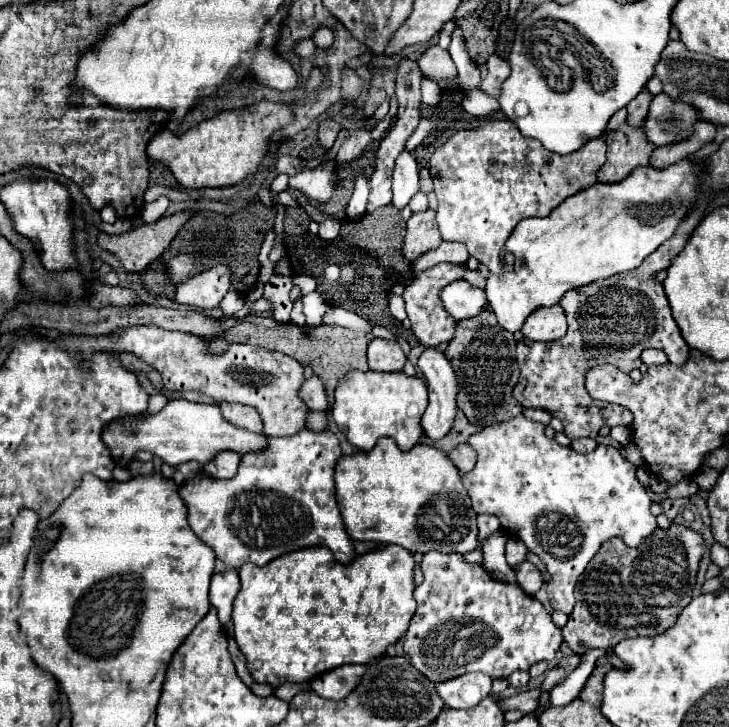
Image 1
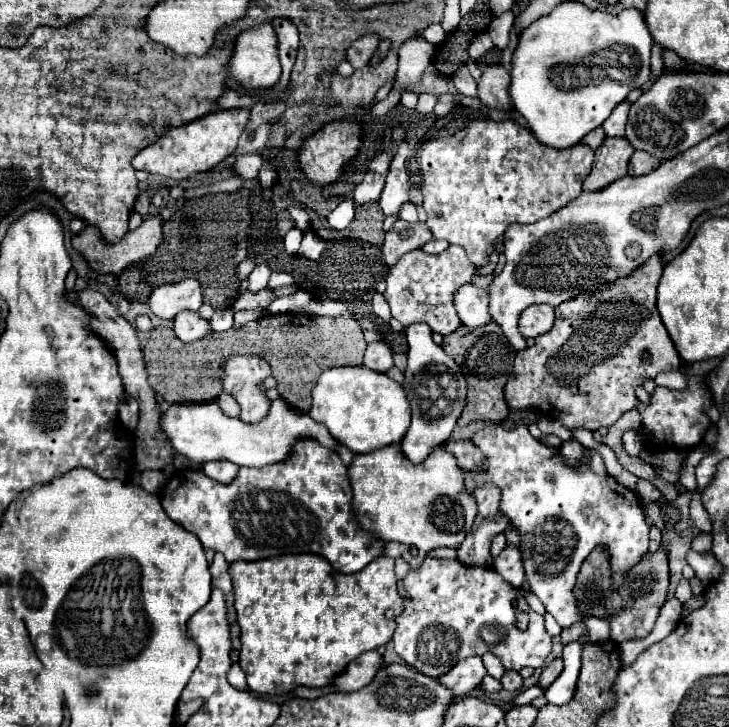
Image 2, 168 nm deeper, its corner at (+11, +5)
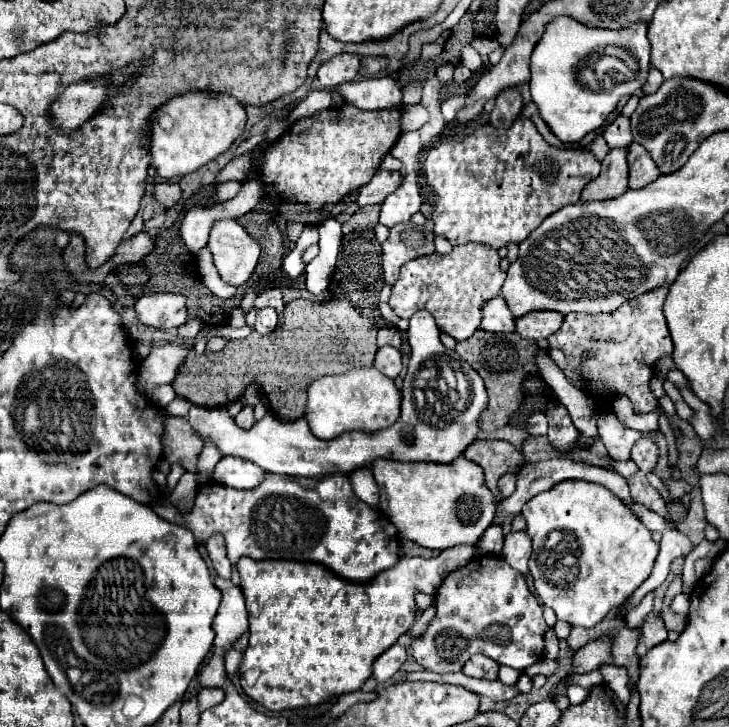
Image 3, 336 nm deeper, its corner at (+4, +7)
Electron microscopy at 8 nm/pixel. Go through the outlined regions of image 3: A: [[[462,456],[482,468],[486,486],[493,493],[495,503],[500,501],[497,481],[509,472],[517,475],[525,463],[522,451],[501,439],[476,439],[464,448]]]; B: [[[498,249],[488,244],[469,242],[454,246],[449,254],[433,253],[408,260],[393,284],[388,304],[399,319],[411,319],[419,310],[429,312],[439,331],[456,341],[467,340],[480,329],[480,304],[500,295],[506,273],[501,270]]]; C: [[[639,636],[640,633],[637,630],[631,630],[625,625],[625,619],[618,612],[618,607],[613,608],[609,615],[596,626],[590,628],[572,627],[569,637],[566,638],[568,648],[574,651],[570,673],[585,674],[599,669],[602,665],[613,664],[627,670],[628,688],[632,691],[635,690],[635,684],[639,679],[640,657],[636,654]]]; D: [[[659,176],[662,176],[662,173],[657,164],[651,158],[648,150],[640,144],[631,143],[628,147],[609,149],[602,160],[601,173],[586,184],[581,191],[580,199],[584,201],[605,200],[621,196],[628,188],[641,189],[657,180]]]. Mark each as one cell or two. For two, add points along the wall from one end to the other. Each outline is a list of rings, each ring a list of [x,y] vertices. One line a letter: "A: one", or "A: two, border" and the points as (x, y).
A: one
B: one
C: two, border (574, 652), (584, 644), (605, 637), (609, 642), (608, 650), (612, 663)
D: two, border (628, 147), (626, 155), (628, 187)

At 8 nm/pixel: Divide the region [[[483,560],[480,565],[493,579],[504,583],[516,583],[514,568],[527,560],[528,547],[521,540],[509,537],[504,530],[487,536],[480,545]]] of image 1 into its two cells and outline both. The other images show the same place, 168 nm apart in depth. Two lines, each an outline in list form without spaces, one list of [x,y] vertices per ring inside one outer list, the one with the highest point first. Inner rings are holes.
[[[502,529],[487,536],[480,545],[483,550],[483,560],[480,565],[491,574],[493,579],[504,583],[516,583],[515,570],[507,564],[506,560],[505,547],[508,538],[508,534]]]
[[[509,537],[506,541],[505,553],[507,564],[512,568],[515,568],[517,565],[520,565],[523,561],[527,560],[529,550],[521,540]]]

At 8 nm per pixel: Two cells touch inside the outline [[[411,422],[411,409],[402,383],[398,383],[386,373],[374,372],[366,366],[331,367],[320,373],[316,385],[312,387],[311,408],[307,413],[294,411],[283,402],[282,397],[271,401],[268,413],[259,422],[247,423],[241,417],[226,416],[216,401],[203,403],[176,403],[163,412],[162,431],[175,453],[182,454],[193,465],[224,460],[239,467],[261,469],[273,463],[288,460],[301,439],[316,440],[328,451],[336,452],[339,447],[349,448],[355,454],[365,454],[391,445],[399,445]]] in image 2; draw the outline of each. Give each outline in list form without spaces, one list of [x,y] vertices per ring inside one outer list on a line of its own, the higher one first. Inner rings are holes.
[[[364,365],[323,370],[312,387],[311,408],[307,414],[319,424],[324,424],[342,447],[349,448],[355,454],[399,445],[411,422],[410,404],[402,383]]]
[[[282,397],[271,401],[268,413],[259,422],[247,423],[240,416],[226,416],[218,403],[212,401],[172,404],[163,412],[161,425],[175,453],[182,454],[193,465],[224,460],[239,467],[261,469],[288,460],[301,439],[316,440],[331,452],[338,451],[341,446],[324,424],[319,424],[303,411],[294,411]]]

